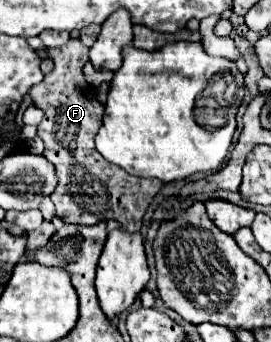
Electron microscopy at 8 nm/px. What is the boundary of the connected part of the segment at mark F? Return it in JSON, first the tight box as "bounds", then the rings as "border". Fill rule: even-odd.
{"bounds":[29,39,163,231],"border":[[[69,39],[63,47],[39,49],[37,55],[41,59],[51,57],[53,61],[53,71],[47,73],[45,79],[29,91],[29,95],[33,105],[41,107],[45,113],[41,125],[37,127],[37,135],[45,143],[43,155],[57,169],[59,183],[51,193],[57,215],[65,223],[81,225],[95,225],[105,219],[115,219],[127,231],[139,231],[141,219],[163,183],[157,179],[133,177],[123,169],[107,163],[101,153],[97,153],[93,139],[101,127],[103,105],[95,99],[91,85],[83,77],[83,67],[89,61],[89,47],[85,47],[81,39]],[[77,165],[85,171],[71,171]]]}

